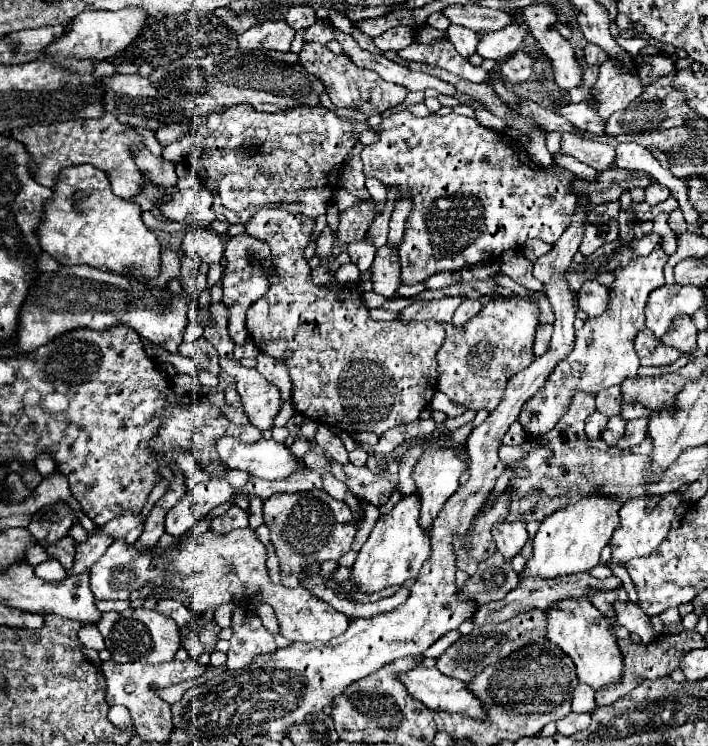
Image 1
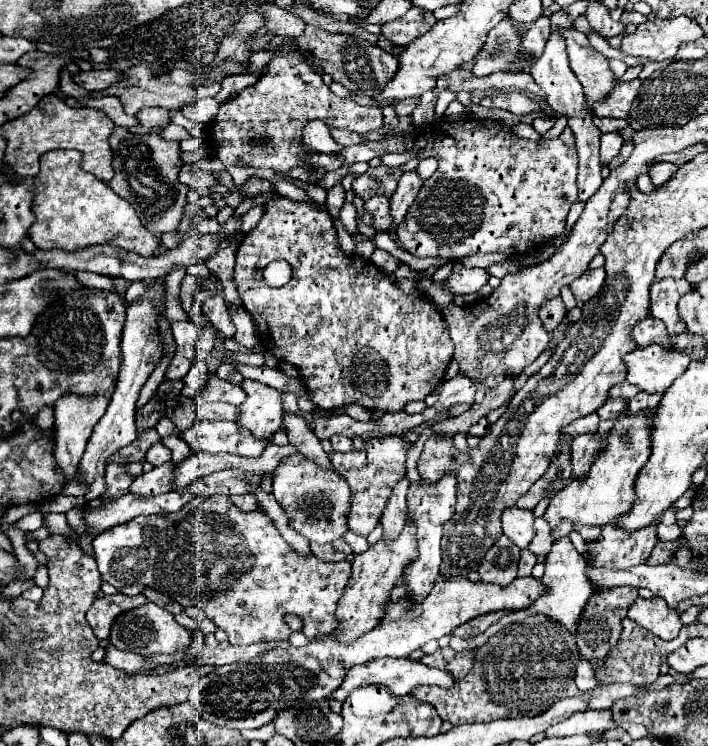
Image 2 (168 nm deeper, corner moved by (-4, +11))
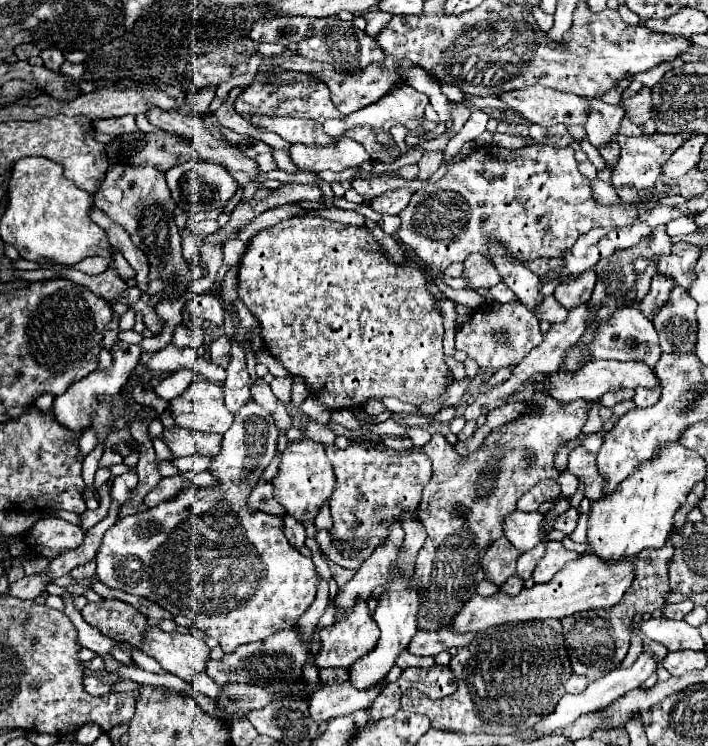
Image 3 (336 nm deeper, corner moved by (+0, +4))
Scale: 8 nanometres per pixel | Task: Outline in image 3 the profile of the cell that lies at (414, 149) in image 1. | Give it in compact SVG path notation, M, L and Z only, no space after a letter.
M537 143L533 147L515 149L515 151L501 149L501 147L481 147L475 153L471 153L467 159L463 159L461 163L451 165L447 175L441 181L429 183L425 189L417 191L411 197L411 203L399 213L399 217L401 217L399 237L405 245L413 247L413 251L419 255L419 259L423 263L435 265L435 269L439 269L439 271L443 271L451 263L463 263L467 259L467 255L471 255L471 253L487 253L487 239L497 239L497 241L505 243L509 247L511 255L519 263L525 263L525 261L531 261L531 259L537 259L537 257L561 257L563 251L567 251L567 247L571 247L571 243L575 243L579 235L591 231L593 227L625 227L625 225L631 225L637 219L637 211L633 207L635 205L631 205L631 203L621 203L621 205L599 205L599 203L595 203L595 199L591 195L591 181L579 173L575 151L571 147L563 149L563 147L549 147L549 145L541 145L541 143Z

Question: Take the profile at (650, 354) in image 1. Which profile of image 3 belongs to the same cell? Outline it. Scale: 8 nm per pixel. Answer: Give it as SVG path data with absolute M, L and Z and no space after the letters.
M623 307L615 311L605 323L601 323L595 333L593 341L587 345L593 359L617 359L617 361L643 361L649 367L655 367L659 361L659 337L653 323L637 309L637 307Z

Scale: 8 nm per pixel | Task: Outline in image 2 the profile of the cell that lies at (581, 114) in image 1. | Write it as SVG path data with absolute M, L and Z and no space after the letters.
M617 82L615 88L605 96L605 100L593 104L593 114L597 116L611 116L611 118L627 118L633 98L639 92L641 82Z

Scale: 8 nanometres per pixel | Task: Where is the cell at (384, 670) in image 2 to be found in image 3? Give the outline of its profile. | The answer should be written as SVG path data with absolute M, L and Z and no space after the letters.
M349 681L341 685L323 685L309 697L309 717L315 723L321 723L335 715L347 715L369 707L379 693L381 691L355 691Z

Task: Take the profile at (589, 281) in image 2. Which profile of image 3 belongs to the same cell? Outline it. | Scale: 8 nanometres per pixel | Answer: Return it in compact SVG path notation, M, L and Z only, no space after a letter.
M587 269L577 279L571 279L567 283L561 283L555 287L555 299L571 309L575 303L585 303L591 299L595 287L595 271Z

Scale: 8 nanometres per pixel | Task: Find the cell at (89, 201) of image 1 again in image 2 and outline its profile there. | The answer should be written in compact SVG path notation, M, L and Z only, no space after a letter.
M53 150L41 158L41 172L35 176L35 222L29 228L35 246L71 252L93 244L115 244L141 256L153 256L159 250L159 238L143 226L125 198L115 194L103 180L83 172L81 160L83 154L77 150Z

